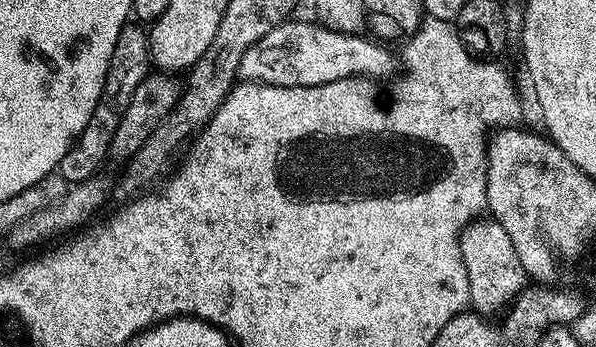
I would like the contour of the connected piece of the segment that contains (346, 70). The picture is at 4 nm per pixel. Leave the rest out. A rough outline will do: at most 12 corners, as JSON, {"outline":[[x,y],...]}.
{"outline":[[286,21],[241,62],[276,87],[382,81],[388,46],[320,22]]}

